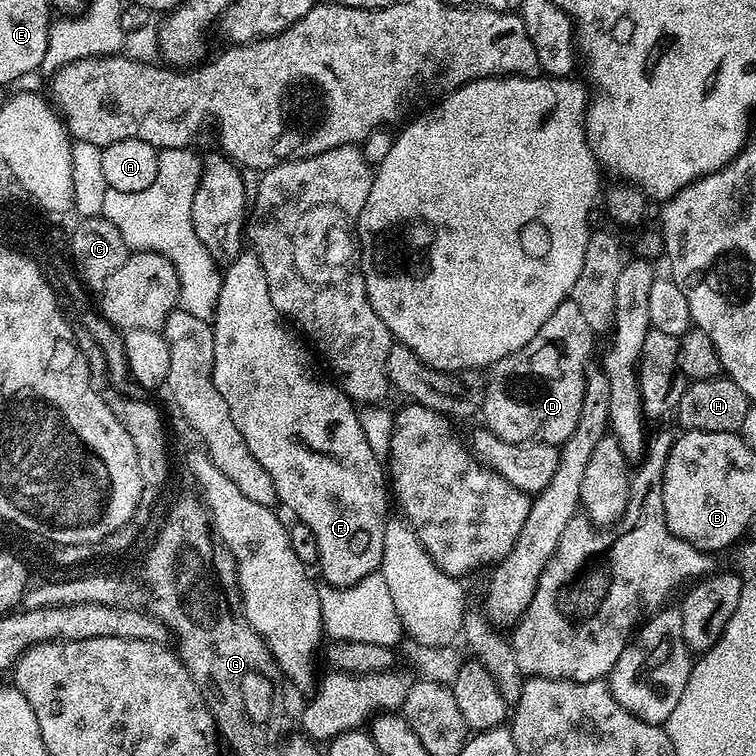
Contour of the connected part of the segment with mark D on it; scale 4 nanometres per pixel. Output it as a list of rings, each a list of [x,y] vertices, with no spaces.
[[[570,298],[562,301],[550,314],[550,318],[543,322],[532,341],[506,354],[506,358],[498,358],[498,362],[488,365],[488,381],[484,384],[484,396],[482,395],[482,417],[484,416],[486,428],[510,443],[562,445],[578,426],[585,373],[590,364],[588,359],[592,356],[592,339],[593,330],[586,322],[582,310],[578,310],[578,306]]]

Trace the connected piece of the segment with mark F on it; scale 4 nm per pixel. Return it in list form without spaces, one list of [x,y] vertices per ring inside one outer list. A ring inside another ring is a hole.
[[[241,251],[240,257],[231,261],[223,269],[220,278],[220,293],[216,303],[216,315],[211,321],[211,325],[214,334],[214,370],[212,371],[214,386],[218,390],[218,394],[222,394],[222,398],[226,398],[226,406],[230,406],[230,418],[234,422],[234,426],[238,426],[242,438],[246,438],[246,446],[250,446],[250,454],[254,454],[254,458],[258,458],[258,463],[266,469],[266,474],[270,474],[270,478],[274,482],[277,501],[281,505],[285,504],[296,515],[295,519],[299,523],[310,526],[310,530],[314,530],[314,538],[318,538],[318,554],[320,555],[318,571],[324,575],[323,583],[334,588],[348,588],[351,584],[357,584],[362,578],[373,575],[383,562],[383,534],[385,524],[390,519],[390,513],[388,513],[390,488],[386,483],[385,465],[382,463],[381,457],[376,456],[374,450],[370,450],[370,442],[366,442],[366,434],[360,425],[360,412],[357,405],[349,400],[347,394],[335,383],[327,384],[326,381],[319,380],[312,373],[312,368],[308,365],[308,352],[296,341],[297,333],[282,319],[274,302],[270,302],[266,274],[262,270],[256,252]]]

